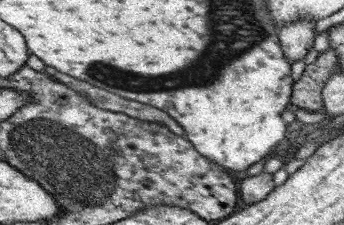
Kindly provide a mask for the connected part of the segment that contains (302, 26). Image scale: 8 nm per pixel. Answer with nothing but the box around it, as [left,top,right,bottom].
[277,18,316,65]

